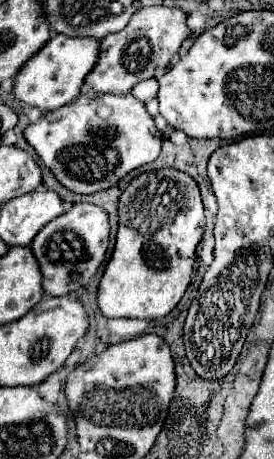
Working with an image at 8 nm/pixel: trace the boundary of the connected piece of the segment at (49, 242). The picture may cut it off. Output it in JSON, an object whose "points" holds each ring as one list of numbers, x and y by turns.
{"points":[[79,202,61,218,53,220,41,230,41,236,33,240,31,248,35,258,39,260,43,272,43,290,49,296,65,296,85,286,97,272,97,268,105,260,105,252,109,246,109,216,101,206]]}

